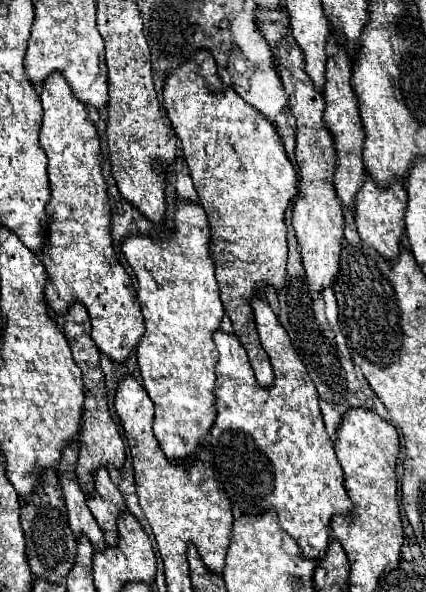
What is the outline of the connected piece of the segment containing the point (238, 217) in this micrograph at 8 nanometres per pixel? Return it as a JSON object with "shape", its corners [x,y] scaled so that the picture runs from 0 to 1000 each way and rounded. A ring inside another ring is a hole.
{"shape":[[[460,88],[446,98],[446,105],[399,122],[385,142],[385,182],[423,236],[455,318],[469,331],[469,345],[484,355],[484,365],[493,375],[493,395],[498,395],[493,416],[498,416],[498,436],[507,446],[507,473],[516,480],[516,503],[526,514],[526,524],[531,530],[540,530],[549,561],[582,595],[606,649],[615,655],[638,655],[643,628],[638,628],[629,598],[610,584],[610,571],[601,564],[592,507],[610,500],[624,483],[638,483],[653,493],[671,476],[676,405],[671,405],[667,358],[695,331],[695,291],[681,270],[671,267],[671,253],[643,213],[601,182],[577,176],[540,145],[521,142],[493,88]],[[531,426],[540,432],[540,443],[549,443],[554,449],[549,459],[540,459],[540,446],[531,446]]]}

